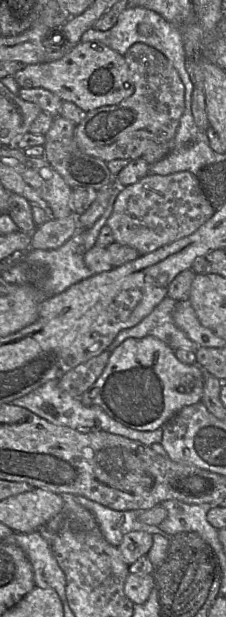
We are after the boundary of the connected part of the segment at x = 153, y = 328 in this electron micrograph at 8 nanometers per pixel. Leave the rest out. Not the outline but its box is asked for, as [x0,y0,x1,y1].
[107,297,200,353]

